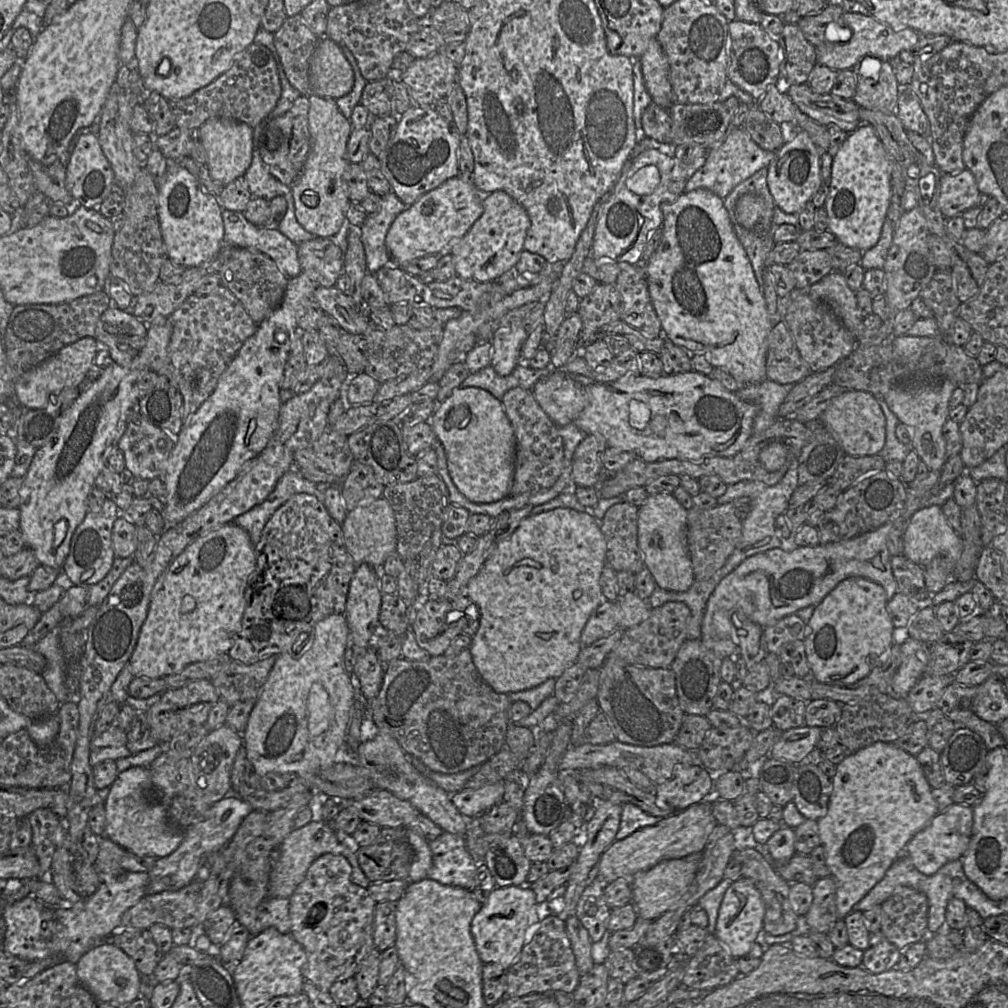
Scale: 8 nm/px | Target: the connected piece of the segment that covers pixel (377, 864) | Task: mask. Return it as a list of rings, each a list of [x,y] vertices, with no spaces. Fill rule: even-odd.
[[[382,827],[375,841],[356,852],[371,883],[407,879],[413,861],[405,827]]]

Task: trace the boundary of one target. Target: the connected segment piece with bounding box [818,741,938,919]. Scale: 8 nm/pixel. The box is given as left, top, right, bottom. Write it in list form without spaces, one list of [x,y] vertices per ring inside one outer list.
[[[878,741],[849,754],[837,765],[836,774],[831,780],[833,790],[830,795],[828,810],[826,815],[818,820],[818,829],[821,845],[826,851],[827,865],[831,871],[831,876],[834,878],[836,883],[836,906],[838,917],[839,919],[844,919],[851,913],[854,905],[859,903],[874,888],[874,886],[882,880],[893,863],[900,856],[906,853],[905,848],[908,842],[917,832],[925,828],[933,817],[938,814],[938,808],[932,796],[932,788],[929,785],[916,757],[897,747],[892,742]]]

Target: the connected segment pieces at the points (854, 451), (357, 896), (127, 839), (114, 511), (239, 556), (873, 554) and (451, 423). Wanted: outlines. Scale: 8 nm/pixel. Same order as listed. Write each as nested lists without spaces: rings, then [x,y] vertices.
[[[848,390],[834,397],[818,419],[840,444],[846,455],[877,455],[885,445],[886,418],[878,399],[870,392]]]
[[[332,853],[322,854],[312,862],[304,880],[288,898],[290,934],[304,948],[307,956],[303,967],[303,977],[325,992],[329,992],[340,976],[353,977],[359,963],[374,948],[373,922],[377,902],[371,897],[367,888],[351,881],[351,872],[352,867],[344,856]]]
[[[135,766],[118,774],[105,800],[106,829],[104,835],[125,850],[157,859],[172,853],[182,842],[184,830],[173,826],[164,807],[151,799],[153,792],[149,767]]]
[[[110,498],[105,499],[98,512],[90,510],[86,513],[84,520],[72,536],[70,551],[63,566],[63,572],[72,584],[88,589],[109,573],[116,558],[112,543],[112,530],[119,514],[117,505]]]
[[[234,522],[189,544],[153,587],[147,617],[128,661],[133,676],[164,678],[189,664],[228,653],[241,630],[245,592],[255,568],[255,546],[248,532]]]
[[[892,523],[841,542],[819,544],[815,547],[797,547],[793,551],[773,548],[746,558],[726,575],[710,595],[704,611],[700,640],[706,648],[720,658],[739,655],[739,646],[733,637],[719,637],[714,626],[714,613],[718,609],[742,611],[751,621],[763,628],[774,625],[783,617],[797,613],[810,605],[817,605],[841,581],[849,577],[863,577],[880,584],[890,600],[898,592],[892,572],[887,538]]]
[[[460,386],[439,405],[431,425],[445,449],[450,476],[468,500],[493,503],[510,495],[516,439],[501,400],[482,388]]]

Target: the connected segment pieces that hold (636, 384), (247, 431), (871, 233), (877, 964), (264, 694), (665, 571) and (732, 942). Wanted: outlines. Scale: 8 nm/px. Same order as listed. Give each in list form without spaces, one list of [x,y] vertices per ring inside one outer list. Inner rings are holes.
[[[693,370],[673,375],[663,374],[657,378],[642,374],[627,375],[613,382],[592,382],[585,387],[588,403],[573,423],[587,436],[602,436],[608,447],[631,452],[647,462],[665,459],[699,461],[712,456],[731,457],[744,447],[753,434],[754,406],[741,400],[734,392],[728,391],[710,376]],[[657,415],[668,418],[664,436],[657,436],[652,431],[651,421]]]
[[[303,271],[298,276],[288,280],[280,306],[258,324],[255,334],[243,343],[228,368],[219,378],[212,394],[183,423],[180,433],[175,437],[175,445],[162,476],[166,489],[165,509],[161,513],[165,529],[181,523],[235,479],[243,466],[262,452],[274,435],[278,427],[282,405],[280,399],[282,380],[291,351],[290,336],[297,331],[302,331],[298,327],[298,321],[311,305],[311,301],[315,301],[314,291],[316,287],[316,283]],[[281,329],[284,329],[287,334],[287,339],[283,343],[277,342],[275,339],[275,333]]]
[[[870,123],[849,133],[833,157],[829,193],[824,205],[828,231],[838,242],[862,252],[875,246],[881,236],[891,203],[890,155]]]
[[[881,931],[870,934],[870,946],[864,950],[862,967],[871,973],[896,968],[901,951]]]
[[[332,614],[315,625],[314,639],[307,651],[297,650],[294,654],[288,643],[286,651],[277,656],[243,732],[243,746],[255,773],[261,776],[295,773],[303,778],[335,763],[338,751],[346,743],[346,728],[355,697],[354,675],[346,670],[344,662],[345,649],[349,644],[345,615]]]
[[[668,492],[648,495],[638,507],[638,545],[645,566],[651,572],[656,585],[664,590],[685,592],[695,580],[688,550],[687,517],[688,510]]]
[[[742,877],[727,889],[721,903],[715,935],[736,959],[746,955],[763,930],[765,905],[761,893],[749,878]]]

